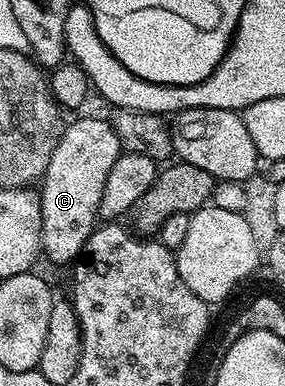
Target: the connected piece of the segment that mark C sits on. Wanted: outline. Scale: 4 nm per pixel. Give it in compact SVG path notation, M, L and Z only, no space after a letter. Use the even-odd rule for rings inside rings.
M80 118L63 127L60 139L54 148L54 156L50 156L50 164L46 164L46 172L38 186L40 211L42 212L42 254L52 262L75 263L80 257L86 240L98 225L102 188L106 188L106 176L119 160L122 147L114 132L111 121L105 118Z

